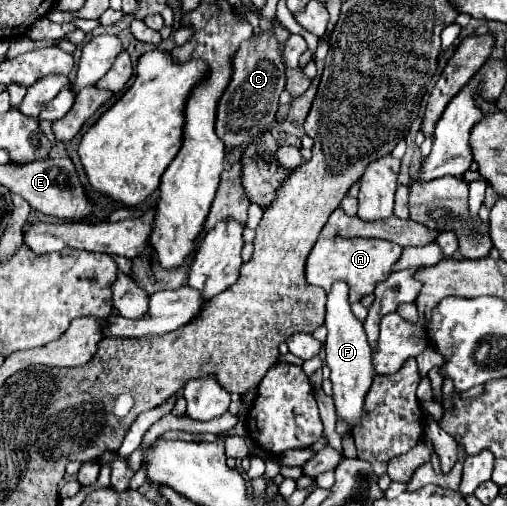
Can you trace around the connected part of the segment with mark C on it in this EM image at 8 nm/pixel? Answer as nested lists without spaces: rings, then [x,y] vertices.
[[[274,17],[272,27],[268,31],[262,31],[244,45],[240,45],[234,61],[232,81],[220,99],[216,117],[216,133],[226,147],[246,145],[262,131],[266,131],[274,121],[278,109],[278,97],[286,87],[286,67],[282,63],[280,51],[286,47],[288,37],[290,31]]]

